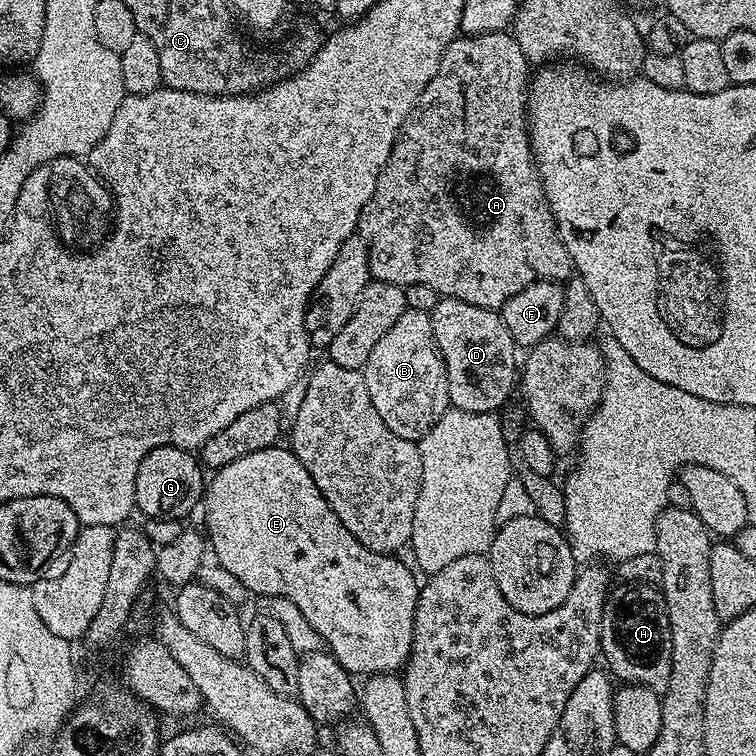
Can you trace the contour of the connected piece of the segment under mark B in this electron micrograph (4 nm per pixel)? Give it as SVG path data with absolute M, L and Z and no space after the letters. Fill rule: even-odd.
M409 308L378 338L370 358L366 358L362 375L366 390L370 390L370 402L382 417L382 422L404 440L419 441L435 424L438 417L447 412L448 383L446 366L434 338L434 326L429 313Z

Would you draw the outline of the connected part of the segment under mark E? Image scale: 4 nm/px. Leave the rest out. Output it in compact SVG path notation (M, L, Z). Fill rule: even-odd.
M280 447L263 448L257 452L246 454L219 469L213 475L216 477L213 480L211 477L207 481L206 495L202 500L202 512L204 508L204 516L208 519L206 536L210 541L211 555L212 552L216 555L213 556L215 563L219 564L221 568L230 570L230 574L234 574L234 578L238 578L238 582L242 582L242 586L246 586L253 597L281 596L282 598L290 598L290 602L294 602L294 606L298 606L298 610L302 610L306 622L310 622L310 626L314 626L314 630L318 630L323 647L331 652L338 663L353 677L367 678L376 676L379 672L399 673L408 663L412 635L414 634L414 610L420 597L420 584L412 577L413 569L411 567L408 569L402 561L395 560L397 558L395 555L387 552L375 552L362 546L362 542L358 542L358 538L354 538L354 534L350 534L350 530L346 530L346 526L342 526L338 514L334 514L334 510L326 502L326 498L318 490L314 478L310 478L310 470L306 470L306 466L302 466L302 462L296 457L291 447Z

